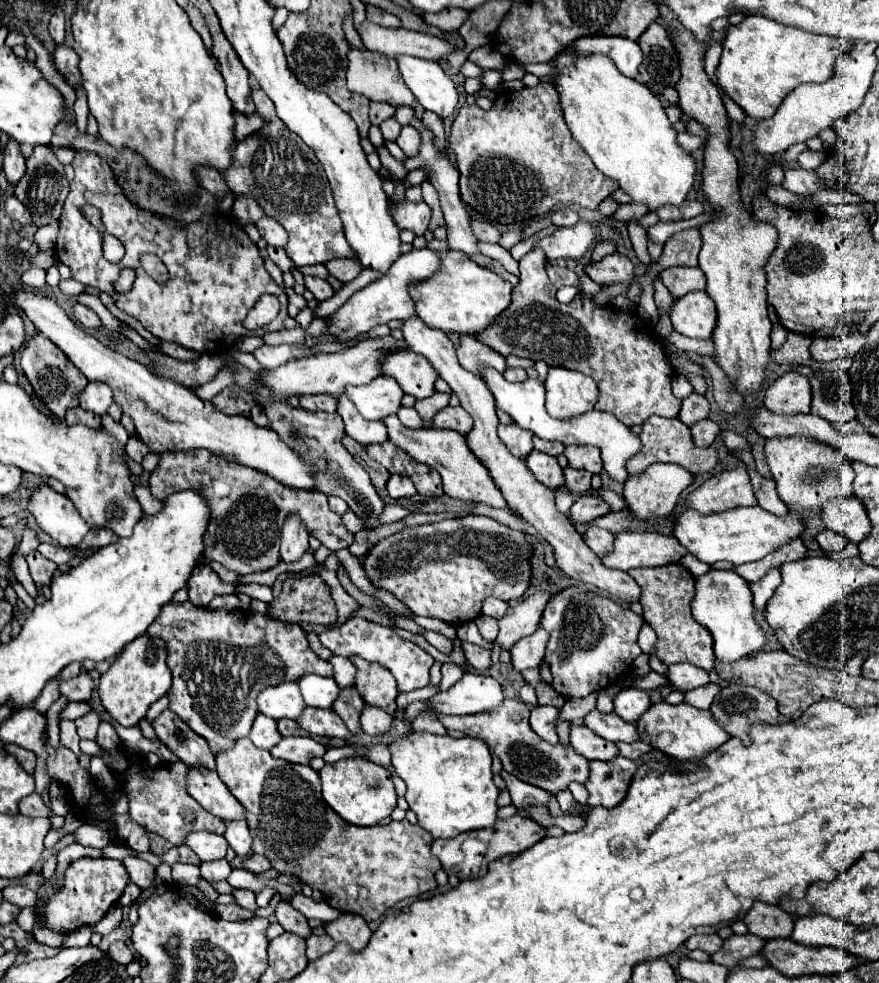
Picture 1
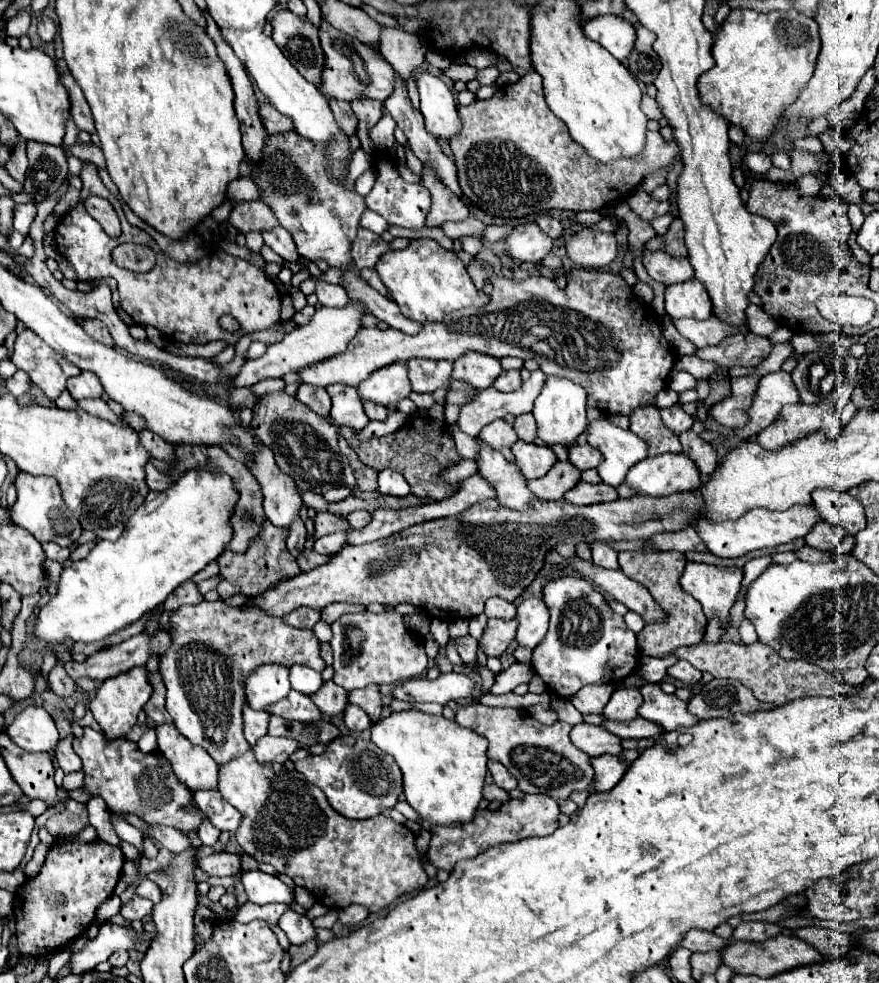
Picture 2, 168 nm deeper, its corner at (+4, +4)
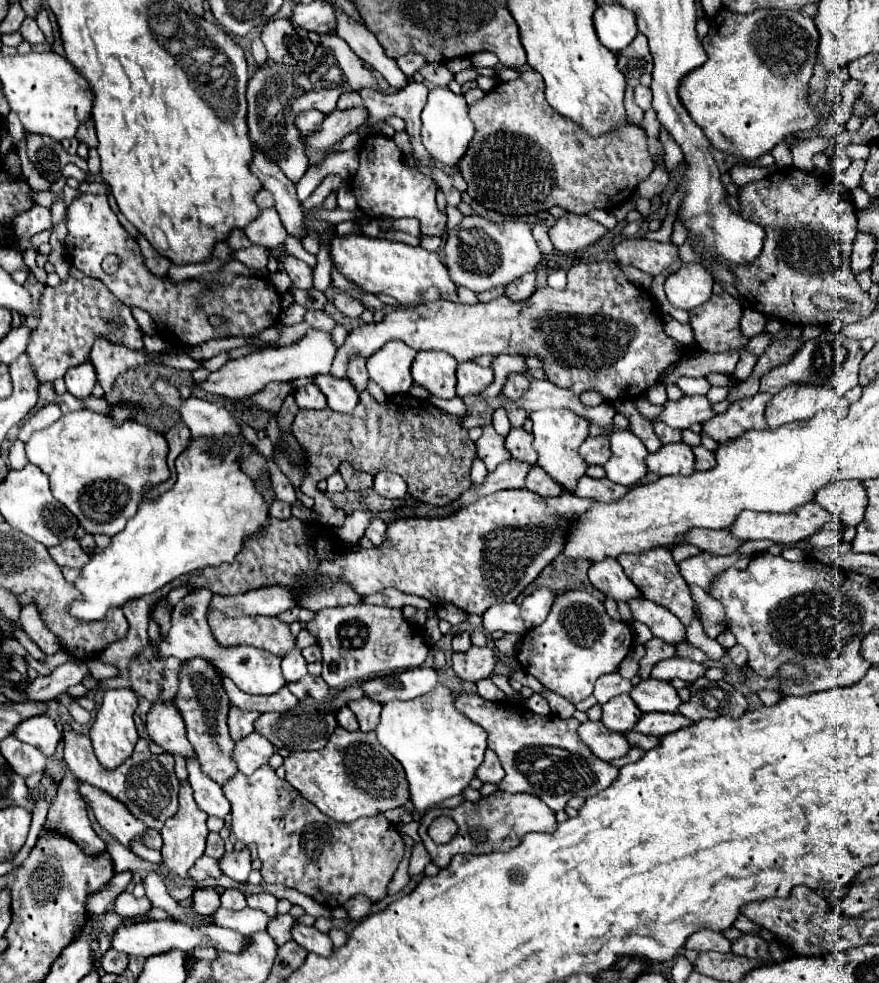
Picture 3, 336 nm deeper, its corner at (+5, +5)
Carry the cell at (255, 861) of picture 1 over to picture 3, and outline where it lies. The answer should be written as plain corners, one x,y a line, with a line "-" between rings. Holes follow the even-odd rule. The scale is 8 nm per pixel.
202,857
198,859
198,865
194,865
194,869
190,869
190,877
194,881
204,881
204,879
218,879
222,875
220,871
220,865
218,865
218,859
212,859
212,857

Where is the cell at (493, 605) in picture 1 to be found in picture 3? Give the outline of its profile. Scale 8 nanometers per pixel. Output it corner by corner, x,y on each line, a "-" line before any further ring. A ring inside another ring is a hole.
496,603
490,609
486,609
484,617
484,629
488,633
492,631
504,631
504,633
524,633
520,607
516,603

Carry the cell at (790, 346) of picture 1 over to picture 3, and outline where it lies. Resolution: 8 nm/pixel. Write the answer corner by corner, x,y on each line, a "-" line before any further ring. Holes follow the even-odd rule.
744,349
744,351
740,353
740,361
738,361
738,365
736,365
736,379
738,379
738,381
746,381
746,379
752,375
752,371
754,371
756,361
758,361
758,357
756,357
754,353
750,353
750,351

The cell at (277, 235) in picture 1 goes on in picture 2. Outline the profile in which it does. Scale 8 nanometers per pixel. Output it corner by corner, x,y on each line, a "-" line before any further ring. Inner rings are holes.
279,226
279,228
273,228
273,230
265,232
263,238
265,238
265,244
273,252
277,252
285,262
293,262
293,264
299,262
299,254
295,250
295,242
293,242
293,238
291,238
291,234
287,230
283,230

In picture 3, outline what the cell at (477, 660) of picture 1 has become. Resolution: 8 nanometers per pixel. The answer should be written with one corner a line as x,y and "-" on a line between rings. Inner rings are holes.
458,631
452,639
452,649
458,653
464,653
466,649
470,649
470,633
468,631

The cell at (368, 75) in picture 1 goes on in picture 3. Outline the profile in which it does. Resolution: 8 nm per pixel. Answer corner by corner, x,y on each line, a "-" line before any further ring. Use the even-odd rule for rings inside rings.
320,35
320,45
316,47
316,55
304,67
286,67
278,63
270,63
256,71
256,75
248,83
248,127
250,139
256,145
262,145
278,165
286,177
294,183
306,173
306,157
302,157
302,145
298,145
298,129
294,125
294,115
306,109
318,109
322,113
330,113
336,107
336,101
346,91
360,91
360,89
374,89
378,91
378,79
368,69
362,59
342,41
338,35
-
338,69
338,77
330,77
328,71
-
286,95
286,103
280,107
278,115
278,99

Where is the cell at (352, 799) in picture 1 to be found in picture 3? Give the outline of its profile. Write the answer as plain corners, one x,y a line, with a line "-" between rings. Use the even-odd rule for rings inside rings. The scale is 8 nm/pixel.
336,727
336,731
332,733
332,737
328,739
324,749
320,749
320,751
294,751
294,753
290,753
290,757
284,759
284,767
286,767
286,781
294,789
298,789
302,793
302,797
312,801
328,817
342,821
342,823
352,823
360,817
370,817
370,815
384,813
388,809
396,809
396,807
404,805
410,797
408,781
404,777
404,769
402,769
400,761
396,757
392,757
390,751
386,751
378,743
374,731
350,733
342,727

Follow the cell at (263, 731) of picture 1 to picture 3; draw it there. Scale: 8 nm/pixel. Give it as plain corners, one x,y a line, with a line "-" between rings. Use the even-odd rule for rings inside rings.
230,707
230,717
228,717
228,725
230,725
230,735
234,737
234,741
244,739
246,735
250,735
254,731
254,721
260,717
258,711
242,711
238,707

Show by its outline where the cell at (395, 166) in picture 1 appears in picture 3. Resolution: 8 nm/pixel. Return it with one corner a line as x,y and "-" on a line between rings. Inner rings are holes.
344,93
338,99
338,109
354,109
354,107
364,107
364,99
358,93

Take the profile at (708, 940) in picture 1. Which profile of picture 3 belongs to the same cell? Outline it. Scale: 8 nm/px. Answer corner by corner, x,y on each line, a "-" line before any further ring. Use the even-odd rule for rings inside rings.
696,931
688,937
686,949
694,949
698,953
702,953
702,951
728,953
730,941
726,937
722,937
722,933
716,933
716,931

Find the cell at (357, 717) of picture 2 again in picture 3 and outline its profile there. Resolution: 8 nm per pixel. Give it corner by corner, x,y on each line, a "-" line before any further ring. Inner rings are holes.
342,707
342,709
338,711
336,719
338,719
338,725
340,725
342,729
346,729
346,731
356,731
356,729
358,729
358,719
356,719
354,713
350,713
348,707

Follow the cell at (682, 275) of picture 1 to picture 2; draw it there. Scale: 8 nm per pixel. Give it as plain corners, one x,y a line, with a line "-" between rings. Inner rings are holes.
645,248
643,250
643,266
653,280
657,280
665,286
693,278
693,266
689,264
689,260
675,258
671,254
667,254
665,250
651,252

